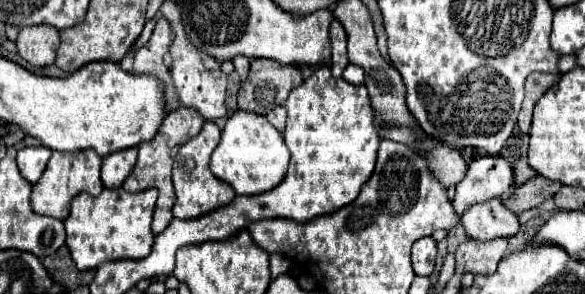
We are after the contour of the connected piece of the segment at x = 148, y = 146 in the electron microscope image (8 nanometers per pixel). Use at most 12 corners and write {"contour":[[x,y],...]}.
{"contour":[[194,108],[166,116],[154,140],[138,146],[126,192],[158,188],[152,232],[170,224],[176,202],[172,162],[204,118]]}

